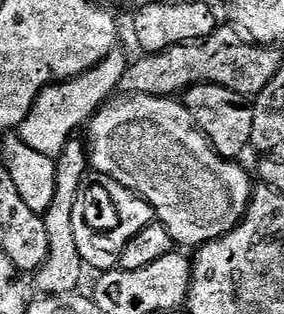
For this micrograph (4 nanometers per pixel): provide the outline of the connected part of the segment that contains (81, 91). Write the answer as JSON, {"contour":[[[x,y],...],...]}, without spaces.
{"contour":[[[112,51],[86,73],[48,85],[39,92],[39,97],[33,103],[29,115],[19,126],[18,137],[29,147],[33,147],[33,151],[41,151],[46,157],[58,158],[59,152],[72,140],[74,133],[71,132],[78,125],[86,126],[114,94],[111,92],[119,89],[119,83],[125,75],[128,64],[128,58],[123,58],[119,51]]]}

